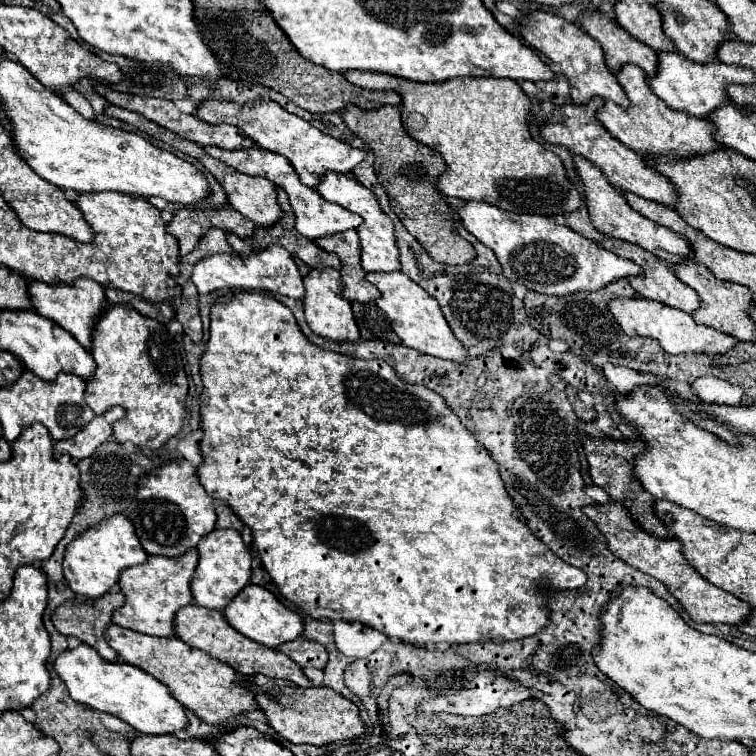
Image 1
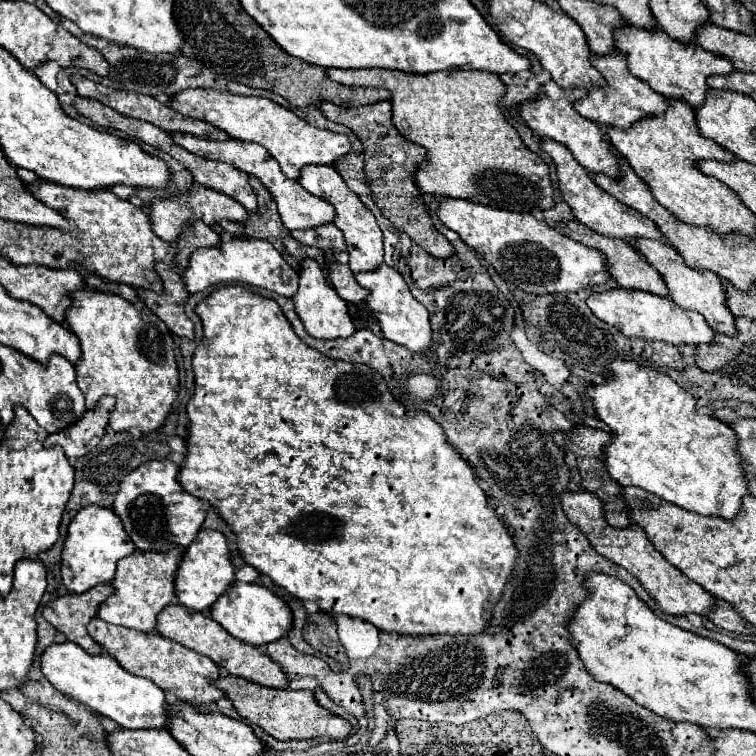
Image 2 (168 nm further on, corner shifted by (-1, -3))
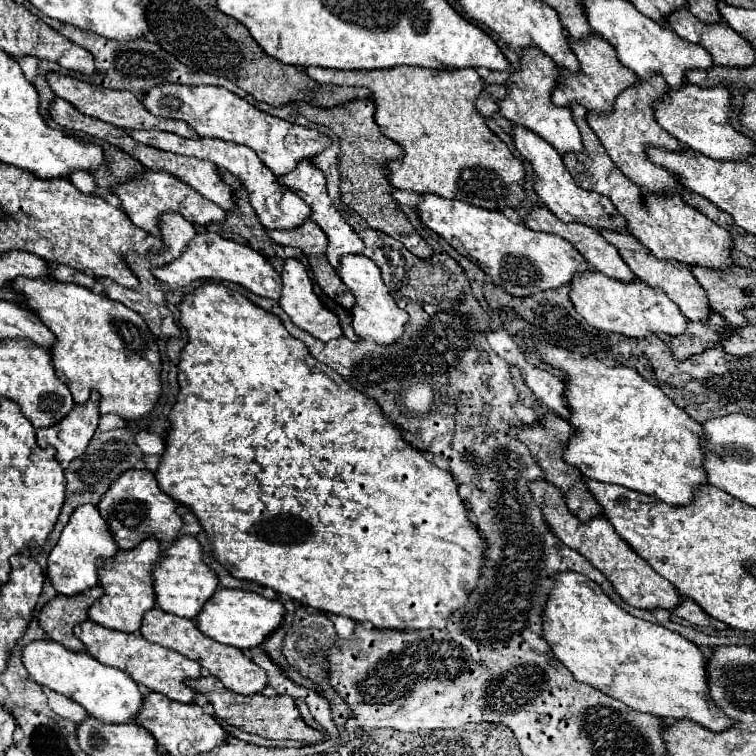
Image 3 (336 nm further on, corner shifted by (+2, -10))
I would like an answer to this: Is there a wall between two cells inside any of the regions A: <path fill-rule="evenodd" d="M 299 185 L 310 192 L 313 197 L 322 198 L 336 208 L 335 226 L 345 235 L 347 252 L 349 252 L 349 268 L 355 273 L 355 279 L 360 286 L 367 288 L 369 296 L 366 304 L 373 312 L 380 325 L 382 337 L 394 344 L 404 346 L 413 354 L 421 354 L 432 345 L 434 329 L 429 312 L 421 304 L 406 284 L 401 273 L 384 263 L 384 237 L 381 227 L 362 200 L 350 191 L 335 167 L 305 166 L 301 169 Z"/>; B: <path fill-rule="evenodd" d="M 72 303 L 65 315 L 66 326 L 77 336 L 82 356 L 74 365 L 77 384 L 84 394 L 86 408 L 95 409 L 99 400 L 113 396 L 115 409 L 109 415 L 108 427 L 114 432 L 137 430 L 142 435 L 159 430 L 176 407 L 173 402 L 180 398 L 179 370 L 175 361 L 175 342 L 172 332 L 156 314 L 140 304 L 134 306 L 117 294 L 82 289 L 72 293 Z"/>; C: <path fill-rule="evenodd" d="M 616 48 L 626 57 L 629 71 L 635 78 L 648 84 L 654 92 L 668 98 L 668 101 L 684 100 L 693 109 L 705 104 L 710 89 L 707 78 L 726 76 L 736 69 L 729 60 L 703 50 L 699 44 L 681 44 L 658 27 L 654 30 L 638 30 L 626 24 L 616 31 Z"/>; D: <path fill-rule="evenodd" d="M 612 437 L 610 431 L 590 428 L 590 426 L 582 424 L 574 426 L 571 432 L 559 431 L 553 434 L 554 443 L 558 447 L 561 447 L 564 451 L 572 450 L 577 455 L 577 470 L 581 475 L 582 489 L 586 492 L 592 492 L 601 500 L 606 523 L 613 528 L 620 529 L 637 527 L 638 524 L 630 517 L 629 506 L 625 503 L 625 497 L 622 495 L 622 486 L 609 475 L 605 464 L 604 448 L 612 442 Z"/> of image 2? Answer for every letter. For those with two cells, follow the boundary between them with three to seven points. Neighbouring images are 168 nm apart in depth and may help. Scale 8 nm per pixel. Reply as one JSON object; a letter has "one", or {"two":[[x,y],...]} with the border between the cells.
{"A":{"two":[[383,263],[376,269],[355,273]]},"B":"one","C":"one","D":"one"}

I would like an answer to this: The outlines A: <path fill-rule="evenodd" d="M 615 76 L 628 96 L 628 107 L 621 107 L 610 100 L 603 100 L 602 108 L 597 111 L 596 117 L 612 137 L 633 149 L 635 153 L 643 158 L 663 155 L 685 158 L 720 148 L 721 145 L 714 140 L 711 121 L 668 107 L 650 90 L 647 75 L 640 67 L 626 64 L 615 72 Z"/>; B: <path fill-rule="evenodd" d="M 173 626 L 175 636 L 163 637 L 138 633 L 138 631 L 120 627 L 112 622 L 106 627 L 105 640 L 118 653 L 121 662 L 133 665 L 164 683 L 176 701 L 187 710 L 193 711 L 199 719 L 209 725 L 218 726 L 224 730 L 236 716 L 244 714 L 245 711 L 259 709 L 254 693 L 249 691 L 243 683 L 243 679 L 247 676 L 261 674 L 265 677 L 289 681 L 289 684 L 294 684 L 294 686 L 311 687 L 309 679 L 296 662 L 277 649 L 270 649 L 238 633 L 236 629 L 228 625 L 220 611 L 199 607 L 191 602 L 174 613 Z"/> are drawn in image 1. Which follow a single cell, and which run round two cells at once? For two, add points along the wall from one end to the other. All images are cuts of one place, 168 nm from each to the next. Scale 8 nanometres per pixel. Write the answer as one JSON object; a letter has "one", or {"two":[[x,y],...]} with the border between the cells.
{"A":"one","B":{"two":[[174,636],[227,662],[245,677]]}}

